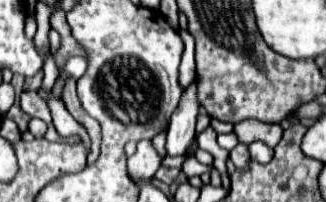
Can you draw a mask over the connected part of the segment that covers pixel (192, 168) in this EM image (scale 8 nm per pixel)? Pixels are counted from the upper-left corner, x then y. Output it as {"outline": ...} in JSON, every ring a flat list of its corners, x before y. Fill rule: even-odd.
{"outline":[[194,142,188,146,188,150,186,150,186,154,184,154,182,172,186,174,186,178,200,176,202,172,210,172,210,170,212,170,212,166,204,166,204,164,200,164,200,162,194,158,194,152,192,152,192,148,194,148]]}

